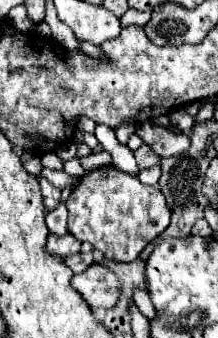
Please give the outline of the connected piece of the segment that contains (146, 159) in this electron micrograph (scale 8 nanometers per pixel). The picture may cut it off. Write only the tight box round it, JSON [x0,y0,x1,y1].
[135,143,161,169]

